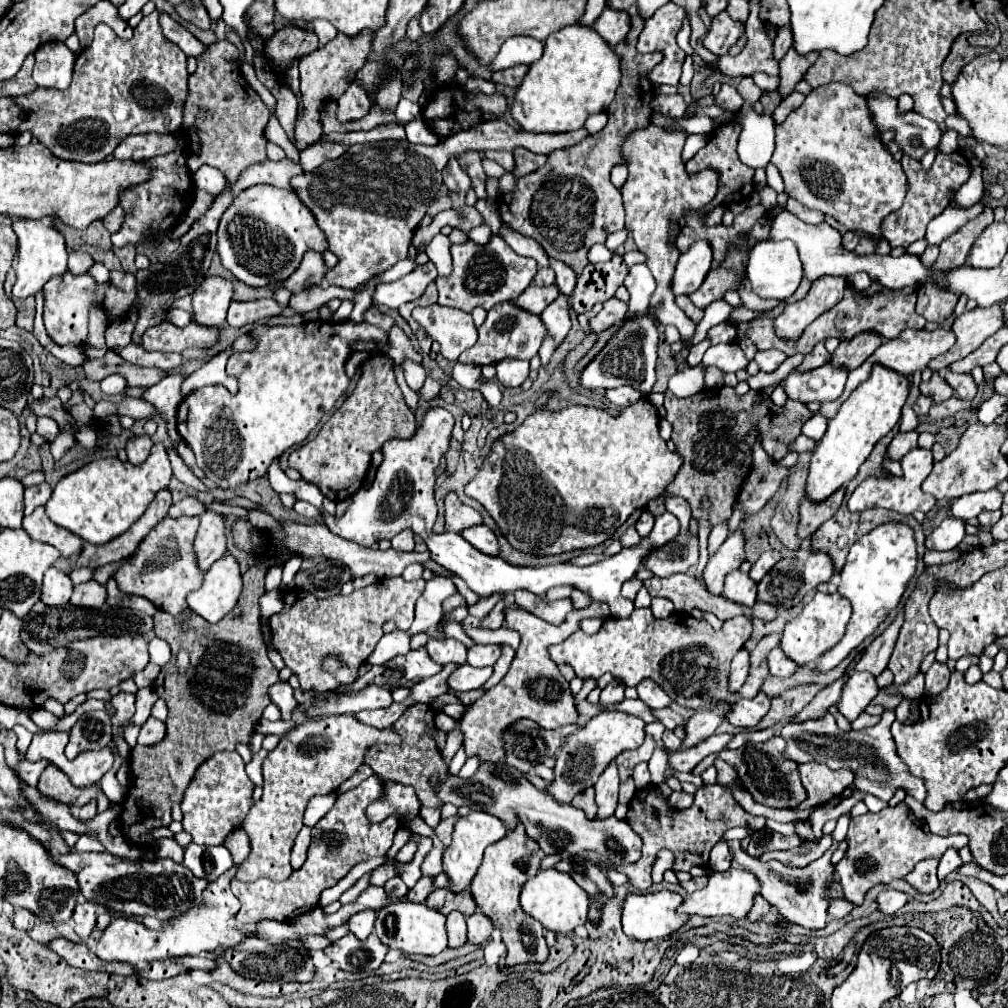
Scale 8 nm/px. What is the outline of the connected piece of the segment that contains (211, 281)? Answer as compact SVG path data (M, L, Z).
M206 277L192 295L194 321L208 327L226 325L226 311L232 299L232 283L222 277Z

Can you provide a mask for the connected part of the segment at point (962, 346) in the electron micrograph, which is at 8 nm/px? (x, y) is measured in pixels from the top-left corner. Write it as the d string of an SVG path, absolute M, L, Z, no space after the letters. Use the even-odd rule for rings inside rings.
M994 303L994 307L976 307L972 311L966 311L954 321L954 333L956 333L956 345L946 351L944 355L934 357L928 367L932 371L946 369L950 363L970 355L974 349L978 349L990 335L994 335L998 329L1004 327L1002 321L1002 303Z

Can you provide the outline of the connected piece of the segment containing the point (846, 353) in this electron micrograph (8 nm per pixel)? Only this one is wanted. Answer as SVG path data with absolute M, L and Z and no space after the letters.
M874 331L856 335L854 339L846 339L840 343L840 347L832 353L830 361L838 363L838 365L846 365L848 369L856 369L860 367L868 355L872 355L880 345L884 343L882 335L874 335Z

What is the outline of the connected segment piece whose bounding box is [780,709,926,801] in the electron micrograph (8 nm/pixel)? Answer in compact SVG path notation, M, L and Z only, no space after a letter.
M886 709L882 713L882 721L878 725L866 727L862 731L848 731L848 739L846 739L846 733L838 729L838 725L830 713L822 719L810 719L804 723L790 721L780 731L780 737L786 741L784 755L786 755L786 759L792 759L796 763L816 761L816 763L828 765L830 769L848 767L856 773L854 785L860 791L876 795L882 801L890 801L890 797L894 795L894 791L898 787L904 787L908 791L908 795L916 797L918 801L926 801L926 783L922 783L922 779L910 775L906 771L906 765L900 761L900 757L894 751L894 739L890 735L890 725L894 723L894 719L896 719L894 709Z

